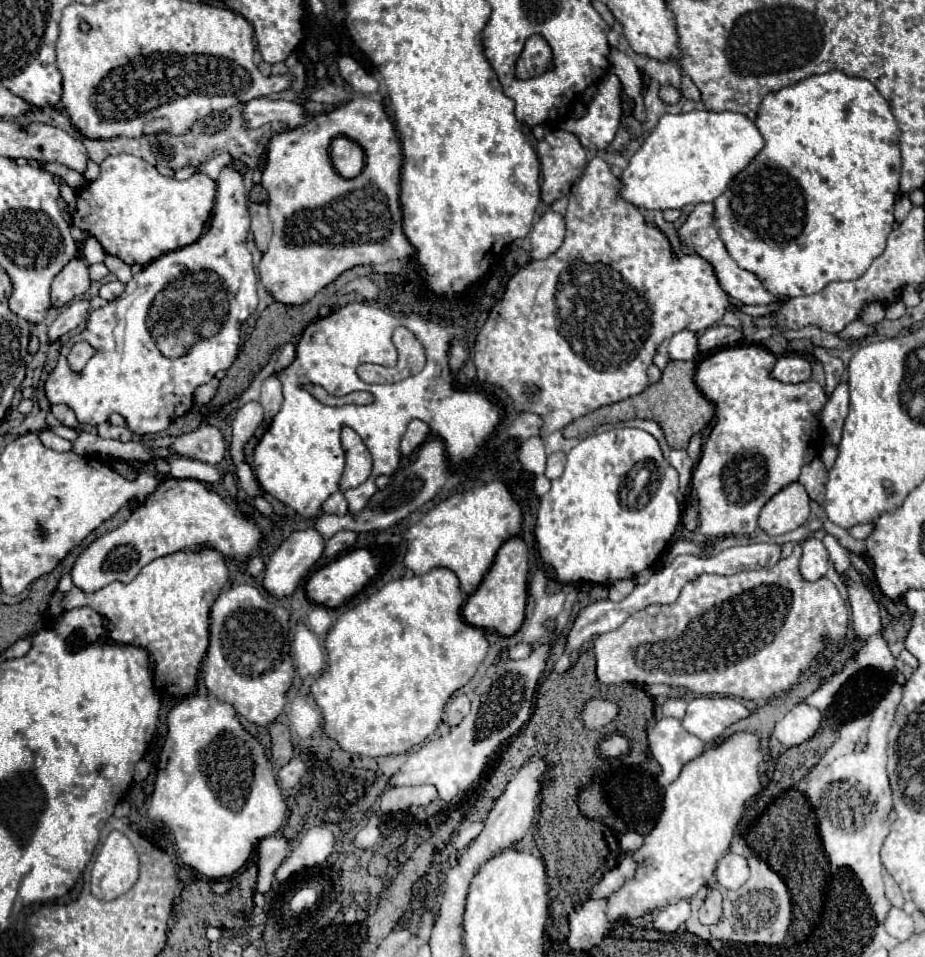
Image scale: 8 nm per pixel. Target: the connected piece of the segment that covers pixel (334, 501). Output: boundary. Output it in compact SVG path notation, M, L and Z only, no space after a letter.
M343 493L331 495L331 497L323 503L323 511L325 511L325 513L335 513L335 515L345 515L345 513L347 513L347 501L345 501Z

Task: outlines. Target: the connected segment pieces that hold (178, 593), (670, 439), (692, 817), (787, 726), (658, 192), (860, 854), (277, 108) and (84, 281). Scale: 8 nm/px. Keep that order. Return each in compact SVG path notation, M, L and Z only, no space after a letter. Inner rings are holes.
M205 545L199 551L177 551L177 553L153 559L127 585L113 581L107 587L103 587L95 593L89 593L89 595L77 587L71 589L63 599L53 595L45 615L61 615L63 611L81 607L81 605L95 609L101 617L105 617L109 621L111 629L109 629L108 638L110 637L116 643L139 645L151 653L151 658L155 661L153 680L156 691L162 696L165 696L165 693L167 695L187 695L187 693L192 693L196 687L197 671L199 671L201 659L207 651L207 645L209 645L209 609L211 609L213 601L217 599L217 595L221 593L227 579L229 579L229 569L225 565L223 553L217 553L217 549Z
M691 359L691 361L669 361L669 365L663 369L663 377L659 383L649 385L643 393L639 393L635 397L627 397L625 401L595 409L593 413L575 419L573 423L569 423L563 429L563 435L565 437L579 437L579 435L591 433L595 427L599 427L603 423L619 423L619 421L641 417L641 419L653 419L663 427L669 447L687 449L689 439L695 433L703 431L707 427L707 423L711 421L711 417L715 415L715 405L695 385L695 367L697 367L695 359Z
M737 731L737 733L725 737L719 745L707 743L705 751L681 769L677 781L673 781L665 789L663 811L657 819L655 829L651 831L651 835L645 837L643 847L639 847L633 853L639 863L635 879L627 881L617 893L613 893L609 897L609 905L607 905L609 921L615 923L619 919L635 919L653 909L675 903L679 899L689 899L713 877L715 865L727 853L729 843L735 833L735 827L737 827L739 819L743 817L745 801L755 797L761 789L759 765L765 763L767 759L769 759L769 751L763 747L761 737L757 733Z
M799 703L783 719L777 721L773 729L773 737L777 737L785 747L795 747L817 733L821 719L823 715L817 707Z
M705 109L663 115L621 177L623 199L635 207L659 211L715 201L763 147L765 139L757 125L737 111L715 113Z
M891 685L887 695L879 701L873 721L869 725L867 747L861 753L849 753L835 759L831 765L823 767L819 773L813 773L807 779L805 795L809 797L817 819L819 835L825 847L825 855L833 867L849 867L861 881L877 921L881 921L891 903L883 893L881 861L879 851L889 835L889 813L893 809L891 787L887 777L887 731L891 727L895 709L901 701L901 687Z
M253 99L243 105L241 119L245 123L245 129L259 129L265 123L273 121L285 121L289 127L299 127L307 121L307 115L299 103L291 101L269 101L269 99Z
M71 259L63 271L53 279L51 285L51 305L63 307L75 297L83 295L89 289L89 271L83 259Z

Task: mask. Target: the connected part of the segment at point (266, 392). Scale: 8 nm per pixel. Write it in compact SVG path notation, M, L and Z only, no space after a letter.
M271 375L263 381L263 387L261 387L261 405L265 409L265 421L263 421L265 427L271 423L271 417L281 409L281 403L283 403L281 381L277 379L277 375Z

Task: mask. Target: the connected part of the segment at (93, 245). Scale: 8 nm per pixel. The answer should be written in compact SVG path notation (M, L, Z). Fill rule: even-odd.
M89 237L83 244L82 256L88 265L92 265L104 261L105 251L103 251L103 247L99 245L97 239Z

